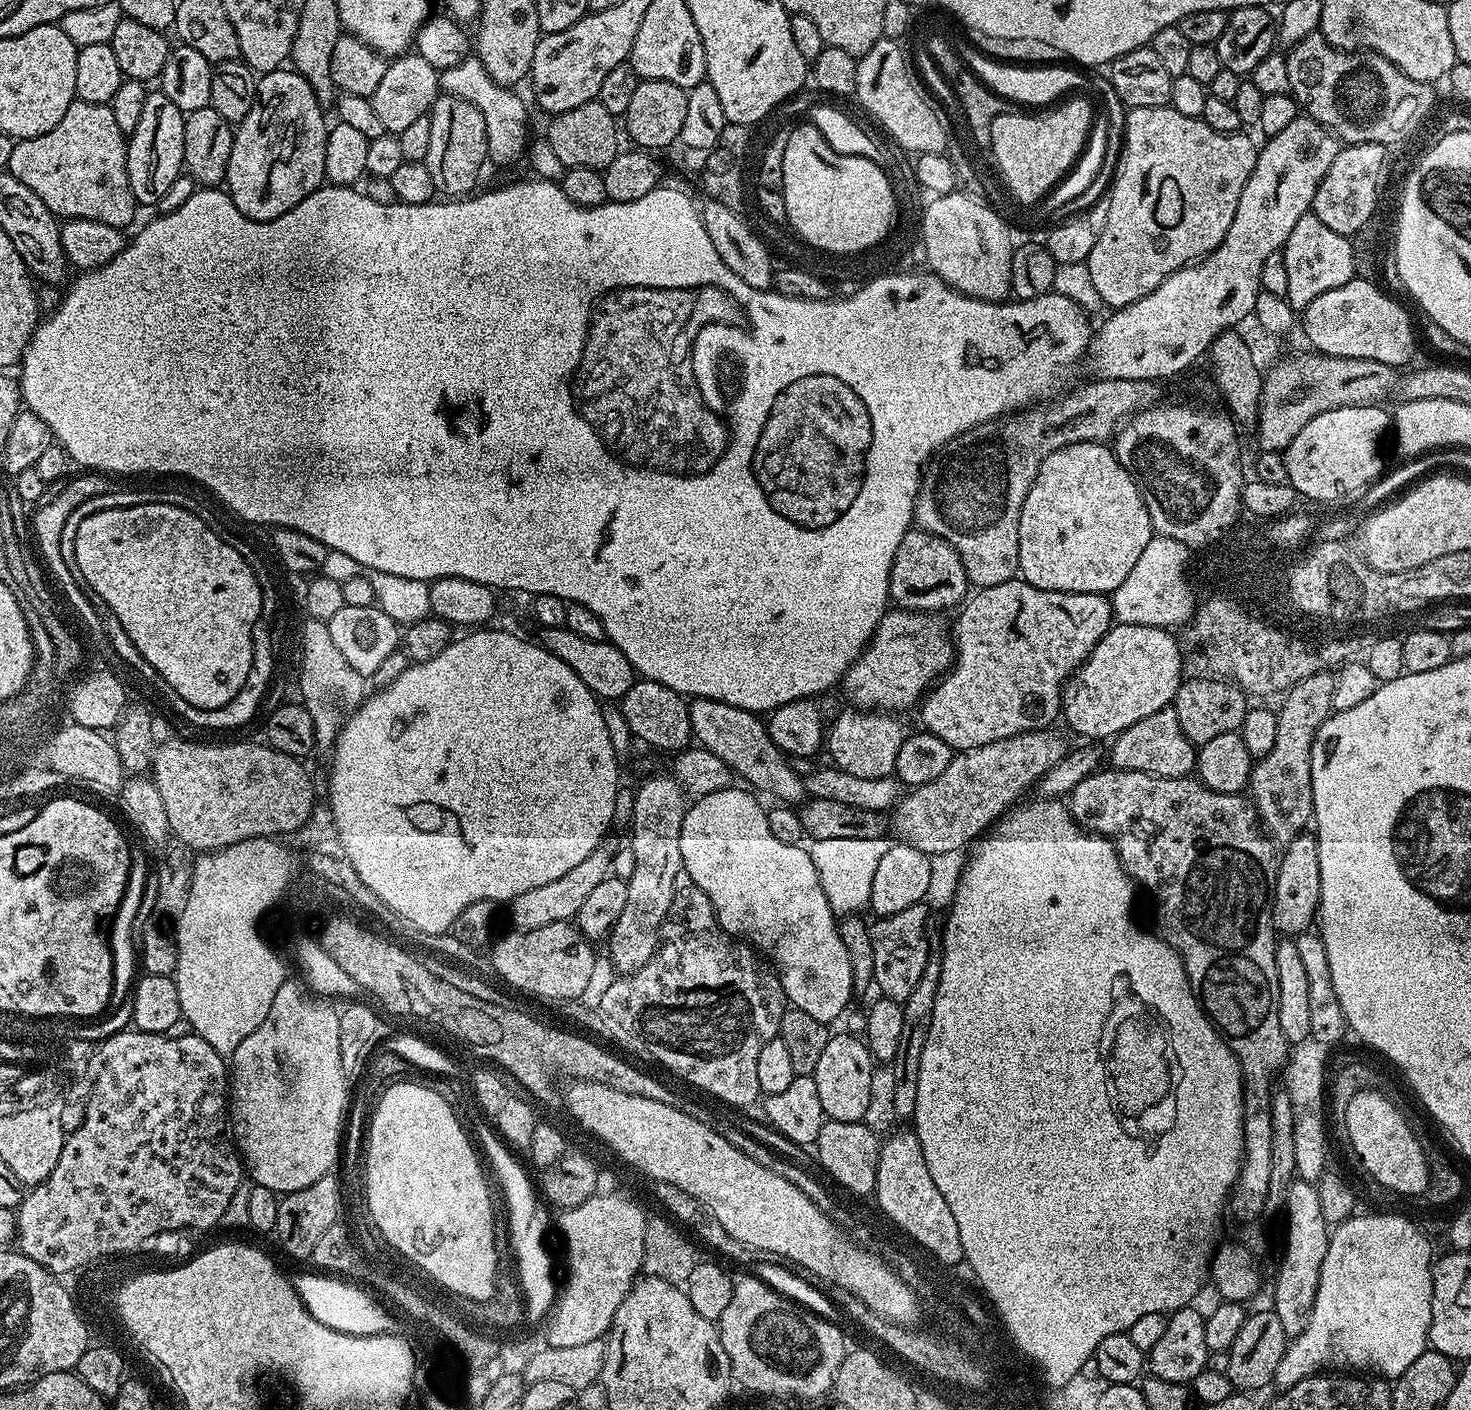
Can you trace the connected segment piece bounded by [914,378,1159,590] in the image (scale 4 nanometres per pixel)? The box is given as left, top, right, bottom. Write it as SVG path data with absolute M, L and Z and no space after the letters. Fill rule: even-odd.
M1092 378L1089 381L1089 384L1082 385L1077 392L1069 391L1059 398L1053 398L1047 401L1043 406L1033 406L1018 412L1005 414L995 420L988 420L985 424L979 424L978 427L970 429L969 432L961 432L959 436L953 438L943 449L942 457L944 456L944 464L938 465L937 468L930 469L931 467L929 467L923 473L920 482L920 493L916 496L915 523L923 528L925 532L929 532L935 536L941 536L943 540L950 542L950 546L954 546L954 550L962 558L962 566L966 570L969 585L973 589L979 590L989 588L990 586L998 586L1007 580L1017 579L1020 571L1020 559L1018 558L1020 515L1022 514L1022 506L1026 502L1026 494L1030 490L1030 486L1040 469L1040 463L1054 450L1058 450L1067 444L1077 444L1078 442L1094 442L1098 444L1111 441L1121 425L1135 416L1137 412L1143 412L1145 409L1151 407L1159 399L1157 397L1159 385L1155 381L1134 379L1101 380L1099 378Z

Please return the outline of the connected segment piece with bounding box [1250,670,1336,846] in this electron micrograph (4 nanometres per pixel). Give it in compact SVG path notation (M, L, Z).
M1331 671L1316 672L1304 678L1288 691L1283 693L1280 708L1276 712L1278 731L1274 738L1274 750L1268 756L1261 756L1253 763L1250 781L1250 799L1256 805L1256 815L1269 837L1277 845L1285 846L1301 832L1309 827L1313 819L1312 810L1312 771L1310 758L1312 757L1312 743L1316 737L1316 730L1332 715L1332 699L1334 698L1335 675Z

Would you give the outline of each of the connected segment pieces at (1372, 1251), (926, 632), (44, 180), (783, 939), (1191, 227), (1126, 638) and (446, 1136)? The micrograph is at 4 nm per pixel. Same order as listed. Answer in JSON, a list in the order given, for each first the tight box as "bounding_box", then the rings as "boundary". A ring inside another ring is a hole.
[{"bounding_box":[1272,1212,1433,1390],"boundary":[[[1376,1212],[1373,1216],[1353,1214],[1331,1229],[1326,1258],[1312,1313],[1302,1334],[1289,1343],[1272,1384],[1283,1390],[1311,1376],[1329,1370],[1347,1370],[1352,1374],[1371,1374],[1376,1378],[1395,1378],[1411,1366],[1414,1358],[1429,1347],[1428,1331],[1432,1317],[1433,1246],[1404,1216]]]},{"bounding_box":[842,610,954,714],"boundary":[[[889,610],[878,622],[872,641],[863,654],[848,667],[842,689],[860,710],[897,714],[903,708],[915,709],[926,693],[952,666],[954,636],[943,615],[935,612]]]},{"bounding_box":[7,100,138,230],"boundary":[[[73,100],[54,130],[13,143],[7,169],[30,186],[57,218],[81,216],[124,230],[138,211],[128,181],[126,133],[118,130],[111,104]]]},{"bounding_box":[680,787,854,1025],"boundary":[[[736,787],[706,794],[687,805],[680,839],[683,871],[688,872],[706,898],[710,898],[720,929],[749,942],[753,949],[767,957],[780,977],[787,1003],[798,1010],[806,1010],[810,1018],[831,1025],[832,1020],[847,1010],[854,997],[850,954],[846,954],[840,937],[838,917],[830,902],[826,902],[826,890],[822,890],[822,882],[818,882],[818,870],[814,870],[807,847],[774,838],[765,805],[760,805],[747,787]]]},{"bounding_box":[1086,106,1258,310],"boundary":[[[1171,106],[1130,108],[1127,109],[1126,115],[1128,117],[1124,120],[1124,145],[1120,148],[1120,161],[1116,164],[1116,177],[1112,180],[1112,193],[1108,196],[1108,213],[1104,216],[1104,225],[1099,225],[1094,250],[1090,250],[1086,261],[1090,279],[1093,280],[1105,305],[1112,310],[1125,308],[1130,302],[1138,302],[1138,298],[1146,298],[1146,294],[1150,294],[1150,290],[1158,290],[1158,286],[1162,286],[1162,282],[1166,282],[1170,274],[1174,274],[1180,268],[1187,268],[1189,264],[1207,256],[1218,247],[1222,238],[1226,238],[1226,230],[1230,230],[1234,222],[1238,210],[1238,198],[1242,198],[1242,190],[1254,170],[1258,151],[1258,144],[1255,144],[1250,137],[1244,136],[1243,131],[1219,132],[1206,126],[1203,118],[1178,114],[1178,110],[1174,110]]]},{"bounding_box":[1062,623,1182,742],"boundary":[[[1113,623],[1098,646],[1080,665],[1074,678],[1064,685],[1062,693],[1062,720],[1065,720],[1080,736],[1089,741],[1104,742],[1125,732],[1134,722],[1150,718],[1158,710],[1169,707],[1176,699],[1176,692],[1182,683],[1182,644],[1172,637],[1167,628],[1150,625],[1128,625]]]},{"bounding_box":[362,1084,499,1302],"boundary":[[[391,1084],[379,1093],[377,1100],[380,1101],[368,1124],[368,1157],[364,1160],[362,1188],[366,1193],[368,1215],[372,1216],[391,1246],[421,1267],[445,1292],[479,1302],[491,1299],[496,1295],[499,1266],[495,1246],[498,1217],[492,1213],[485,1165],[473,1141],[468,1141],[456,1117],[457,1109],[428,1084]]]}]

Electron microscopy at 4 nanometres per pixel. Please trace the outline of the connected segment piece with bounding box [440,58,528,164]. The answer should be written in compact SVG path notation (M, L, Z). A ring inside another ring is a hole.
M469 58L450 66L450 70L440 73L440 87L449 96L457 96L474 106L486 118L486 142L488 160L496 164L508 164L524 152L528 144L528 108L522 97L512 88L504 88L486 74L482 62Z

